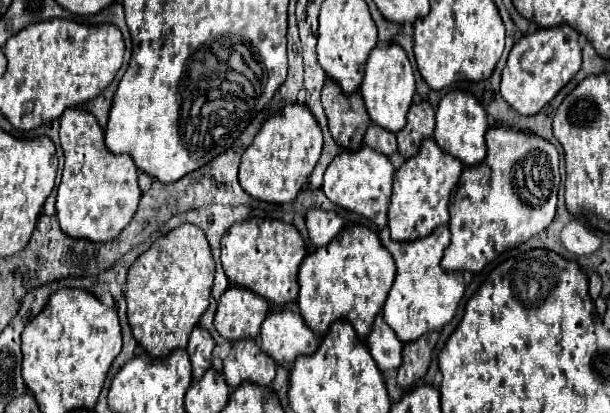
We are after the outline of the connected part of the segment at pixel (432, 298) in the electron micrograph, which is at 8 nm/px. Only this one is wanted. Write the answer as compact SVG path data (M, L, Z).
M384 227L380 231L380 241L390 251L396 263L396 281L388 293L388 299L382 311L382 315L386 317L386 323L398 333L398 339L402 343L416 341L428 331L440 331L456 315L458 303L466 289L462 273L448 273L440 267L444 249L450 245L448 227L438 227L426 239L408 241L408 243L392 241L388 229Z

